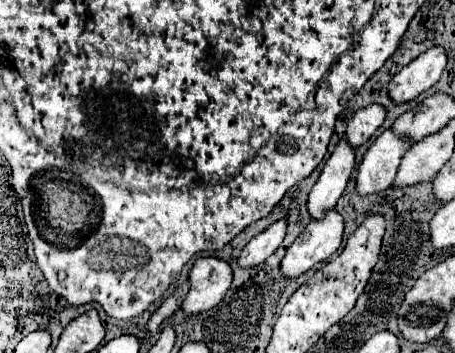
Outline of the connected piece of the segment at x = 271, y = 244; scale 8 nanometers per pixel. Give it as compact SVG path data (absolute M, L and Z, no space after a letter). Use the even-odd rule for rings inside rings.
M278 219L266 231L252 237L250 243L242 249L238 263L242 267L254 267L266 261L282 245L284 235L286 235L286 223L288 223L286 219Z

